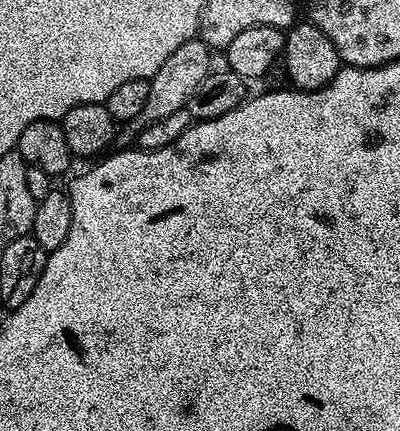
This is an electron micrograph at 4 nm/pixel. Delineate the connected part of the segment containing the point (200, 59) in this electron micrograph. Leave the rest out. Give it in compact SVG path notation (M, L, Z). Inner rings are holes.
M197 38L184 42L184 46L179 46L164 61L164 66L160 66L160 70L156 70L156 74L150 77L148 99L144 101L144 110L140 110L136 118L125 121L115 131L113 147L118 150L129 149L137 141L140 133L148 126L152 126L152 122L160 122L160 118L168 118L168 114L176 114L176 110L187 107L196 90L200 90L200 82L204 82L204 78L212 71L210 56L212 49Z

